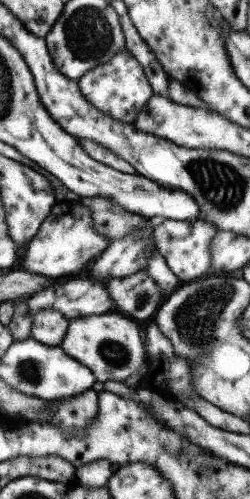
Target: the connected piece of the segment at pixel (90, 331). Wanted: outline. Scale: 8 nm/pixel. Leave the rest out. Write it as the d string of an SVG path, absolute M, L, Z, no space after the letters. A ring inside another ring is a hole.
M116 312L70 319L59 348L70 358L75 358L92 370L97 381L124 382L138 373L145 361L145 351L140 339L141 329L138 325L135 320Z

